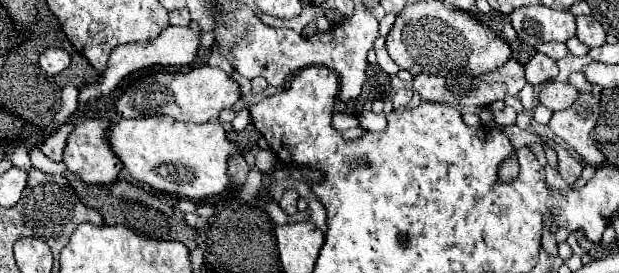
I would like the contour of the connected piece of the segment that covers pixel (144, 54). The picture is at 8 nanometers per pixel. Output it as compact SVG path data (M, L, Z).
M169 26L159 34L159 38L149 40L149 42L117 46L117 48L113 48L113 52L109 56L107 70L103 74L99 74L99 78L95 82L91 82L91 84L83 82L79 86L79 104L87 104L87 102L97 100L101 96L109 96L125 76L129 76L137 70L143 70L143 68L149 68L149 66L155 66L155 64L161 64L161 66L189 64L195 58L197 48L199 48L199 32L193 32L191 28L181 28L181 26Z

